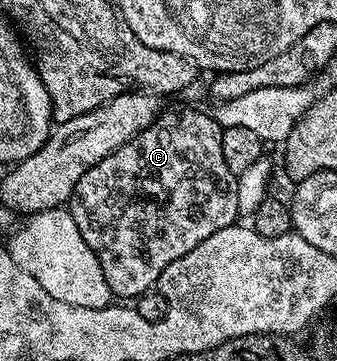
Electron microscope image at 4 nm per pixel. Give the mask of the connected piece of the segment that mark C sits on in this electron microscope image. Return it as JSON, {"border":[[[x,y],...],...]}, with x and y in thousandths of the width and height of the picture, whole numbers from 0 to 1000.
{"border":[[[490,305],[407,377],[234,493],[199,573],[223,604],[223,626],[234,626],[234,648],[246,648],[246,670],[258,670],[282,715],[294,715],[306,770],[318,770],[318,792],[338,823],[430,817],[469,784],[501,729],[543,715],[626,648],[706,618],[703,488],[674,460],[674,438],[662,438],[659,363],[617,307]]]}

